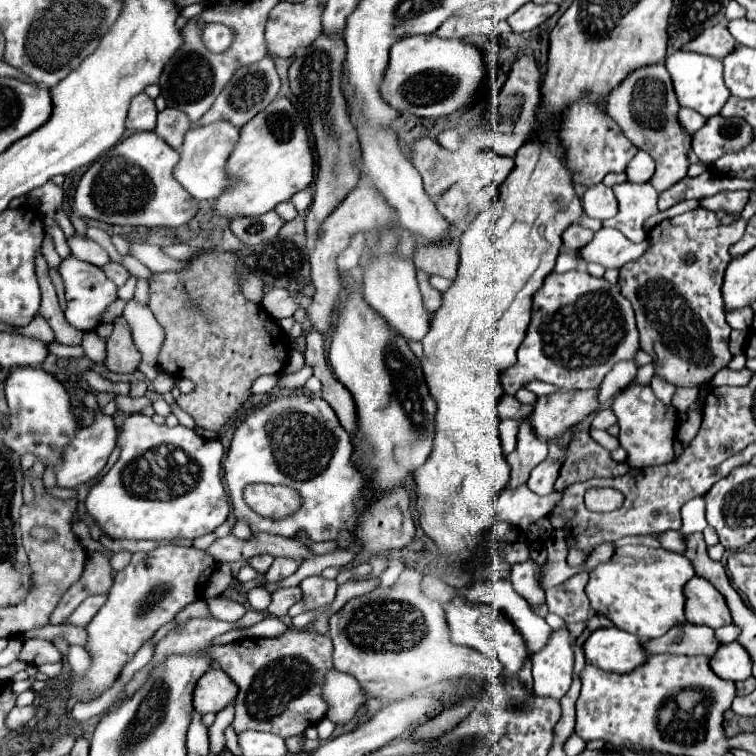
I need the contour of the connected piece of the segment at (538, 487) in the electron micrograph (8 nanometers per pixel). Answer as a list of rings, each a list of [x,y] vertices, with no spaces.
[[[550,459],[542,461],[532,473],[530,473],[530,479],[528,479],[528,489],[532,489],[534,493],[538,495],[550,495],[554,493],[554,481],[558,477],[558,469],[560,469],[560,463],[554,463]]]

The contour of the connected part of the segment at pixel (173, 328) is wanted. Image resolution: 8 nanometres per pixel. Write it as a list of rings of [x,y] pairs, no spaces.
[[[202,253],[198,259],[190,261],[188,269],[180,273],[154,273],[150,281],[150,311],[166,329],[166,339],[160,349],[160,367],[174,377],[186,377],[196,383],[194,393],[180,396],[176,402],[180,409],[194,417],[198,427],[210,431],[220,431],[222,425],[236,415],[236,411],[252,397],[252,383],[260,375],[280,373],[290,351],[288,337],[272,319],[268,319],[261,303],[250,303],[240,293],[234,279],[236,263],[240,263],[240,259],[232,253]]]

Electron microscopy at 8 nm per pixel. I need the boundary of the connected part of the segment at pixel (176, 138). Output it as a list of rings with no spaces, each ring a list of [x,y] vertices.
[[[166,107],[164,111],[158,113],[158,125],[156,125],[156,135],[162,137],[172,149],[180,149],[184,133],[190,129],[190,119],[184,111]]]

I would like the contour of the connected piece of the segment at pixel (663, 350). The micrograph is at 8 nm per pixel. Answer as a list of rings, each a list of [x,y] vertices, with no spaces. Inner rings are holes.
[[[698,207],[656,225],[650,231],[650,251],[620,269],[618,285],[636,313],[640,347],[652,357],[656,375],[678,387],[710,383],[732,359],[720,289],[724,269],[732,259],[728,249],[744,235],[744,229],[746,219],[724,225],[712,211]],[[660,279],[672,285],[660,285]]]

